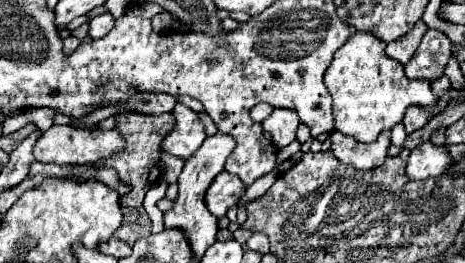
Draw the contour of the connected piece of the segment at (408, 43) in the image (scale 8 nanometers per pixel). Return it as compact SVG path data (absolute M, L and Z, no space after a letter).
M417 21L415 27L413 27L409 33L405 33L405 35L399 37L397 41L389 43L389 45L385 47L385 53L387 53L391 59L399 61L401 65L407 65L409 59L413 57L415 49L419 47L419 41L421 41L421 37L423 37L425 31L427 31L427 25L425 25L423 21Z

